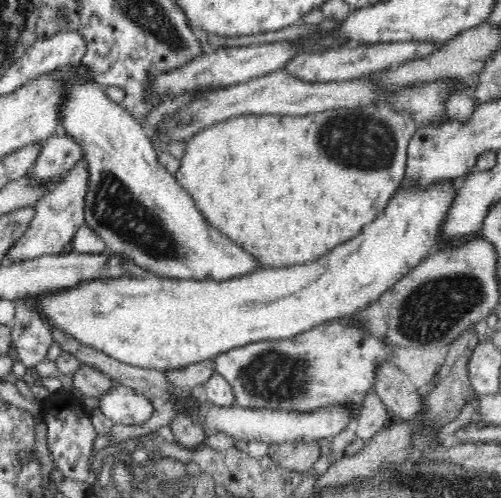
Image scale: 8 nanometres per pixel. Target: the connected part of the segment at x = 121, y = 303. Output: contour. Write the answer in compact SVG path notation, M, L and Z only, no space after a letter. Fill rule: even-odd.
M438 182L434 183L428 190L402 190L400 194L393 196L382 209L378 212L376 218L363 227L362 234L352 237L345 243L334 247L328 254L316 259L315 261L292 265L289 267L268 266L259 268L254 271L254 276L240 276L236 279L225 281L200 281L200 280L182 280L182 279L163 279L162 277L146 274L145 276L134 277L134 280L116 279L114 284L88 284L86 288L78 287L78 292L57 292L58 296L50 295L50 300L26 300L25 304L29 308L39 312L41 316L46 316L58 329L70 334L81 344L86 344L104 355L116 358L119 362L140 366L141 368L154 368L161 372L170 371L170 368L184 368L190 364L196 364L208 360L210 357L216 357L224 352L229 352L234 348L242 347L255 341L280 340L293 338L302 332L317 328L339 317L349 317L356 315L359 311L374 302L377 302L382 294L396 284L407 272L410 272L420 261L432 254L435 245L435 235L439 232L439 225L443 223L443 218L447 216L447 210L450 208L451 201L455 195L456 182Z

